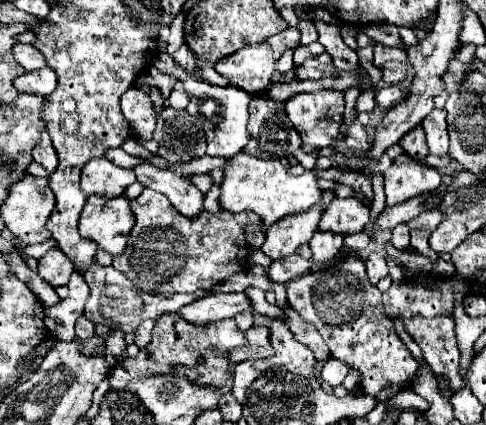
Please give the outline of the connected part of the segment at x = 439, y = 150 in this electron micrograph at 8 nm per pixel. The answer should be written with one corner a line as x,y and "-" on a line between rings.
433,109
429,117
423,121
423,129
427,133
427,145
431,155
447,155
449,153
449,135
445,123
445,109

